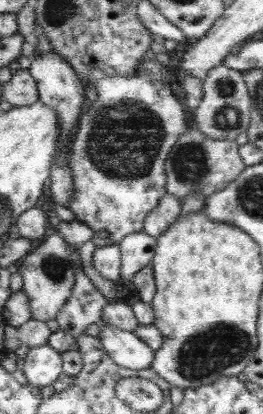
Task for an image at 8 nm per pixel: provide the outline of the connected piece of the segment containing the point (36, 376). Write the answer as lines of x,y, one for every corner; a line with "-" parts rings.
46,344
31,348
25,358
23,371
33,386
54,386
65,373
64,353

